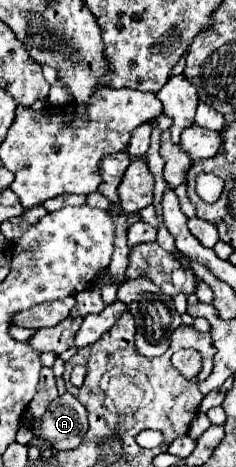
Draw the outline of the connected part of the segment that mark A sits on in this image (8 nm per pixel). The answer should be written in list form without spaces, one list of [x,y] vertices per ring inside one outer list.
[[[63,394],[47,408],[47,412],[31,422],[37,438],[47,440],[55,450],[77,448],[87,432],[87,410],[73,394]]]

